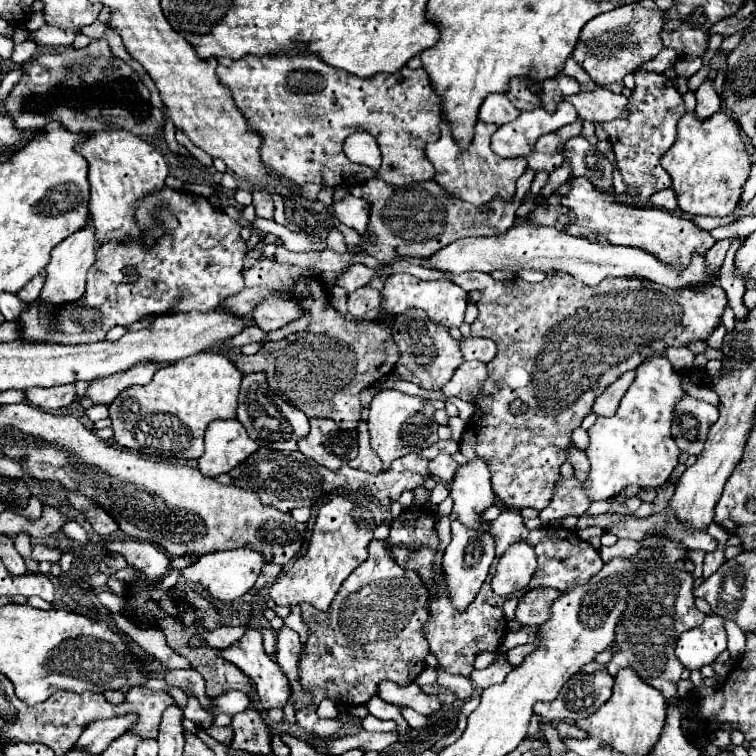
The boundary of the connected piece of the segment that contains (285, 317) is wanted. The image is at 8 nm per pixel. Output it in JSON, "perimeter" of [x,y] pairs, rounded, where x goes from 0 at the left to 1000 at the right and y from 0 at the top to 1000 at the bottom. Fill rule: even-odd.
{"perimeter":[[[365,393],[347,396],[333,411],[336,427],[352,440],[370,435],[373,430],[394,422],[397,417],[399,411],[394,409],[392,401],[386,401],[384,396],[365,396]]]}

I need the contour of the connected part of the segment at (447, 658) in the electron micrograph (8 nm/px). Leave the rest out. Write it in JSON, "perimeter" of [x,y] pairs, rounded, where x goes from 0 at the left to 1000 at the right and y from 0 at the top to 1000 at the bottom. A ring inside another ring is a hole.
{"perimeter":[[[656,747],[648,750],[646,769],[638,774],[638,782],[632,784],[616,813],[606,813],[606,808],[595,803],[595,792],[590,792],[590,782],[585,782],[585,763],[579,766],[579,792],[569,790],[569,819],[561,827],[561,837],[569,851],[569,861],[577,866],[582,882],[598,893],[622,896],[627,872],[640,861],[656,861],[669,840],[669,816],[664,808],[664,798],[669,795],[669,790],[659,790],[648,779],[653,753]]]}

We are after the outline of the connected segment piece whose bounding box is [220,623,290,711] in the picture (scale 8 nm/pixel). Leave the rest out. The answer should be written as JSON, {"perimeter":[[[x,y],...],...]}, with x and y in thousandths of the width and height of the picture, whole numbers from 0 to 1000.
{"perimeter":[[[333,824],[331,829],[336,829],[336,832],[325,835],[325,840],[323,840],[315,851],[310,851],[307,856],[294,858],[294,861],[291,861],[291,869],[299,872],[299,874],[304,874],[304,877],[310,877],[310,880],[315,880],[315,882],[336,901],[341,925],[344,925],[344,930],[347,930],[347,935],[349,935],[352,940],[354,940],[354,938],[362,938],[362,935],[376,935],[378,927],[381,927],[381,922],[384,922],[384,903],[381,903],[378,893],[373,890],[373,885],[368,882],[368,877],[362,877],[362,874],[349,864],[347,840],[344,840],[344,835],[339,832],[339,829],[344,829],[344,827]]]}

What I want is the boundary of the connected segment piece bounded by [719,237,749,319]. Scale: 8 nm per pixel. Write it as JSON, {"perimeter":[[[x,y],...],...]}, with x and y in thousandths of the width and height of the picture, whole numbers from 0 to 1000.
{"perimeter":[[[974,313],[960,335],[959,343],[952,356],[952,377],[959,384],[962,396],[970,411],[972,421],[985,422],[989,419],[989,409],[983,403],[983,392],[985,386],[985,378],[981,366],[979,364],[971,364],[971,341],[974,332],[979,329],[981,324],[981,313]]]}

